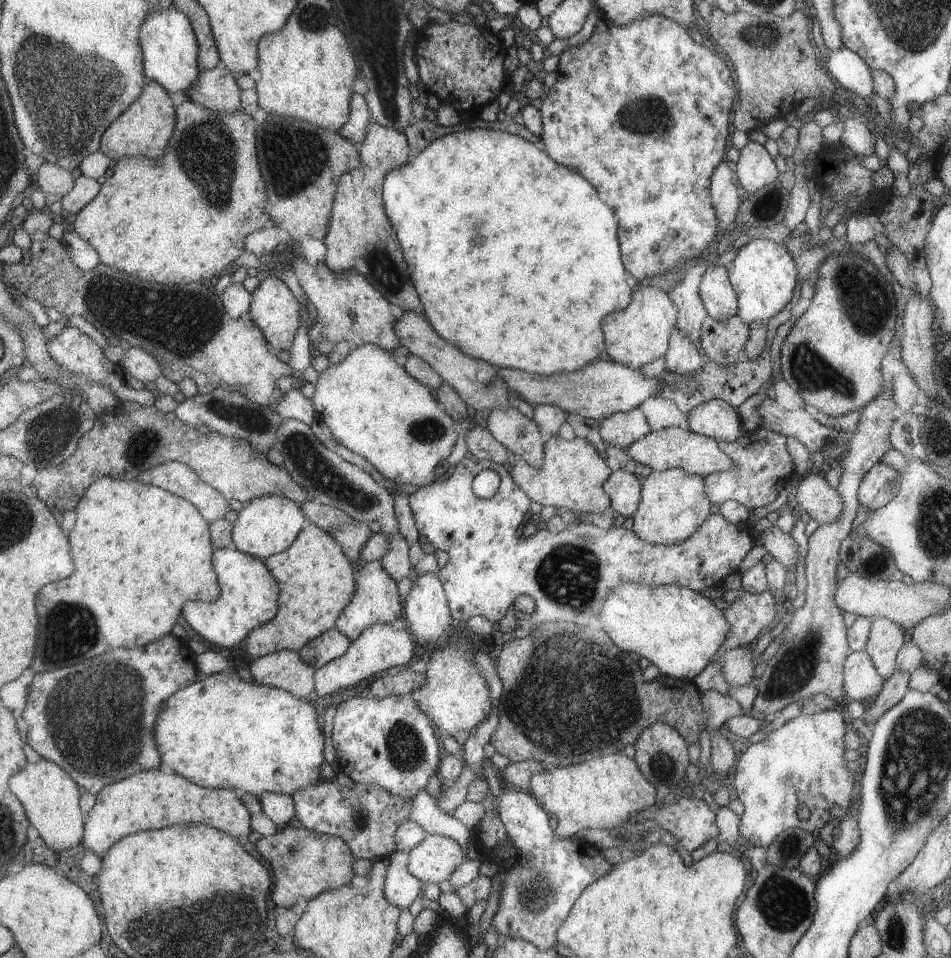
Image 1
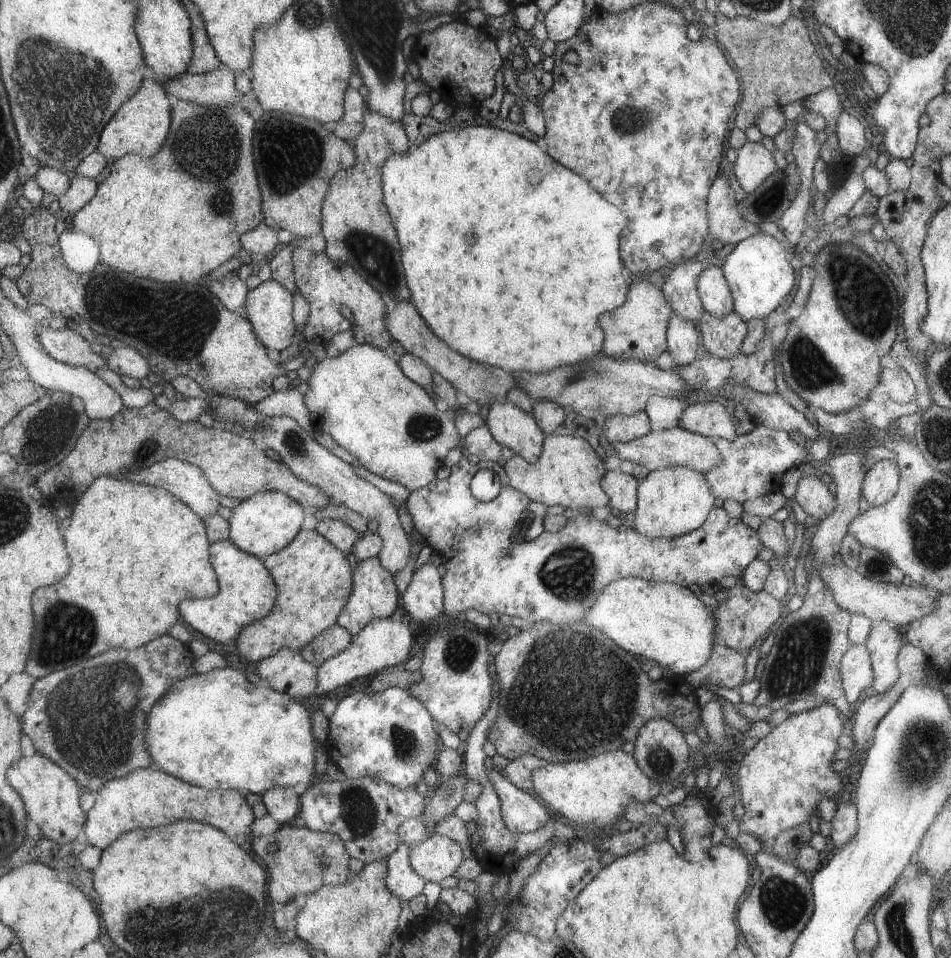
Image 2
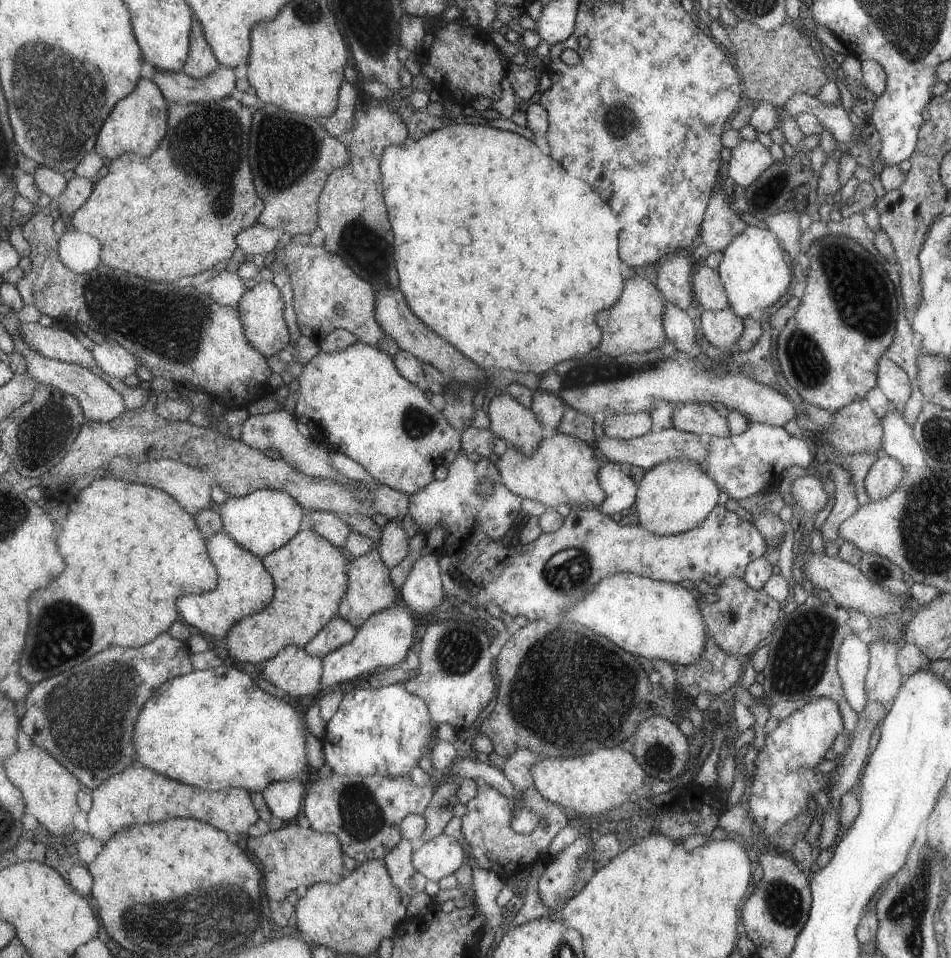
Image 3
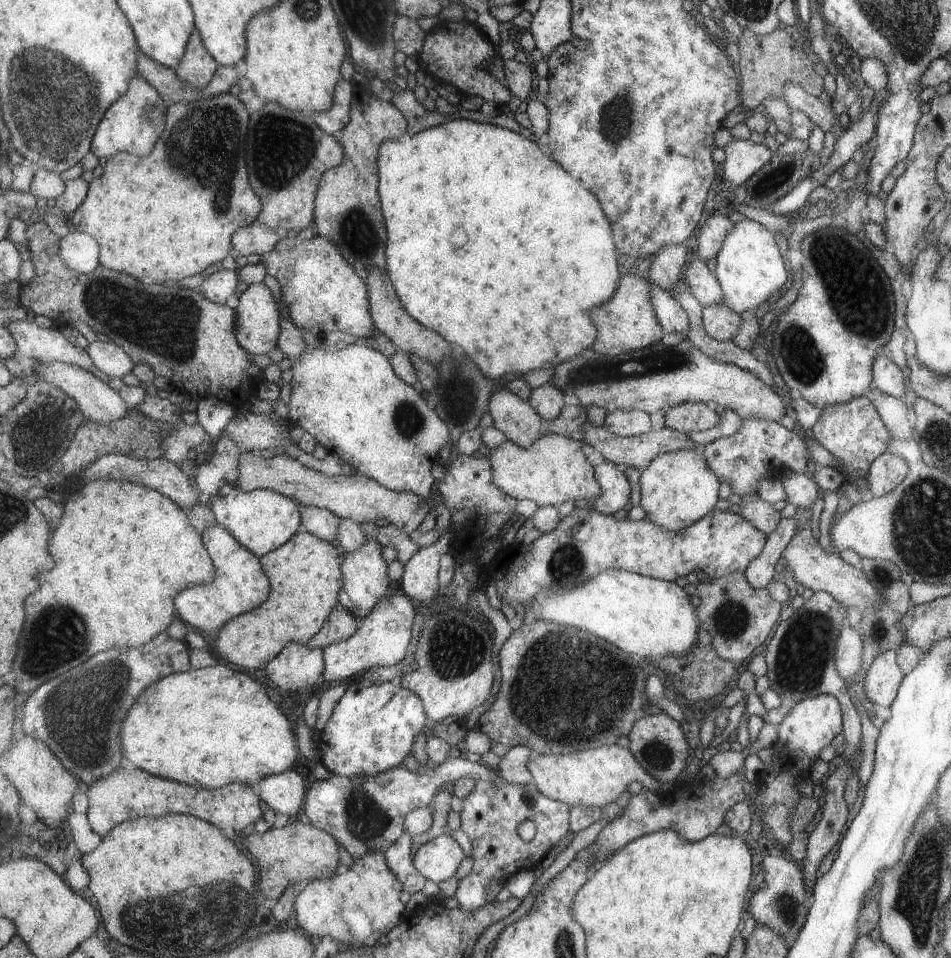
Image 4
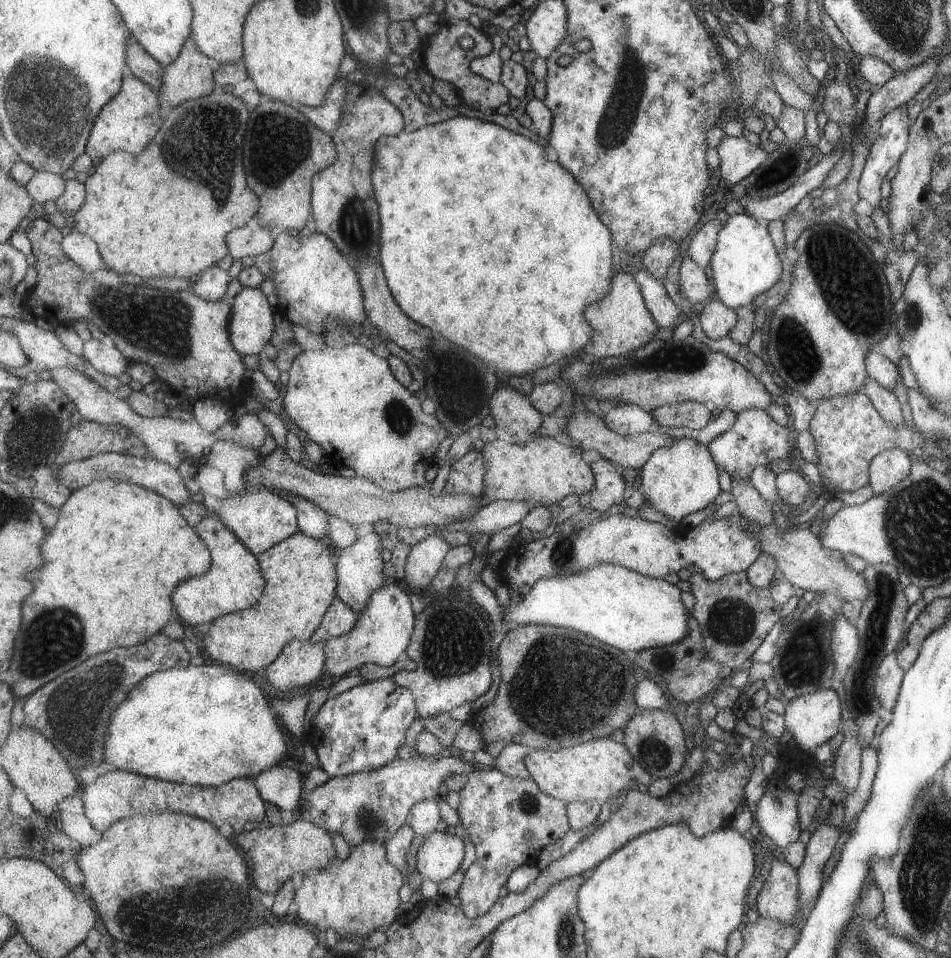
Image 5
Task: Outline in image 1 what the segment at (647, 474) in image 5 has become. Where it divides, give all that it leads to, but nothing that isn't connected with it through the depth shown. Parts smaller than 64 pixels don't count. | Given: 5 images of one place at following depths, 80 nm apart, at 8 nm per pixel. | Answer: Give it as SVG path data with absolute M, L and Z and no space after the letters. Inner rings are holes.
M663 469L651 471L644 478L644 487L641 488L641 501L636 513L632 516L633 526L631 532L641 540L652 545L676 545L688 539L708 518L711 512L711 501L705 494L703 478L697 475L689 475L681 469Z

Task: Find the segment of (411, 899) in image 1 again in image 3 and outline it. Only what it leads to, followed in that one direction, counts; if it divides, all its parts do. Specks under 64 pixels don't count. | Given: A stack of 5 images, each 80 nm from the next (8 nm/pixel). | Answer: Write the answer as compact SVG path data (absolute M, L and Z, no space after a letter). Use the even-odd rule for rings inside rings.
M402 838L401 842L385 858L393 884L396 884L403 895L411 898L425 892L429 881L415 868L413 862L415 851L411 840Z

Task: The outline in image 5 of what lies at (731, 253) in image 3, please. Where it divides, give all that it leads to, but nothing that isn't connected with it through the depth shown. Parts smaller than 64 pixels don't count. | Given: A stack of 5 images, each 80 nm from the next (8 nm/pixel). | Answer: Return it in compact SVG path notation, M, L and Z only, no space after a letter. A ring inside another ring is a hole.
M729 215L716 234L716 250L709 263L715 298L733 310L749 306L755 296L769 290L779 280L781 263L765 226L755 222L752 216Z

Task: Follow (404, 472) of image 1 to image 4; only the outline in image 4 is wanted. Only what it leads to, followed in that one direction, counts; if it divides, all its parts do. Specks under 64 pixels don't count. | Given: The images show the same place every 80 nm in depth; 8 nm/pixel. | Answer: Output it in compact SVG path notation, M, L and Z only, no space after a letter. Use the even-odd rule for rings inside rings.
M365 342L350 344L347 348L342 348L338 351L325 350L323 347L319 347L303 356L300 362L293 366L293 381L291 384L293 390L288 403L290 414L287 418L289 418L289 422L291 422L293 426L301 425L305 431L315 438L317 443L319 442L328 451L328 453L336 452L343 462L347 462L349 465L353 466L357 474L375 479L379 484L385 485L391 490L413 491L420 494L427 501L432 501L433 495L431 494L431 488L433 489L436 485L436 479L435 476L433 476L433 466L439 464L439 452L441 452L447 444L450 446L453 444L452 432L436 409L429 408L427 400L421 396L420 392L417 392L417 390L413 388L413 385L407 384L400 376L397 376L396 370L392 365L391 357L381 354L381 352Z

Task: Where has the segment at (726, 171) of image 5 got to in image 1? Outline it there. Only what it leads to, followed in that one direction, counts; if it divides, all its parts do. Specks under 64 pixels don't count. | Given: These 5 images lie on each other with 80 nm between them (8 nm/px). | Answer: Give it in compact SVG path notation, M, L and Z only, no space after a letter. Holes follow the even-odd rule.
M749 141L739 150L735 164L735 174L743 190L755 192L758 188L773 182L778 175L773 158L765 151L762 144Z

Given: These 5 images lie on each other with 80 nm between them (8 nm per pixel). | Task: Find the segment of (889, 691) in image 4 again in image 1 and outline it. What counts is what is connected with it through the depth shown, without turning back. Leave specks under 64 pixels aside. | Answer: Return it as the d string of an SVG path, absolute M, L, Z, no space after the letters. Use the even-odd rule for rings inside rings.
M883 617L872 619L868 632L868 639L863 649L871 657L877 674L883 680L885 680L895 670L894 664L897 651L905 642L907 642L907 632L897 623Z

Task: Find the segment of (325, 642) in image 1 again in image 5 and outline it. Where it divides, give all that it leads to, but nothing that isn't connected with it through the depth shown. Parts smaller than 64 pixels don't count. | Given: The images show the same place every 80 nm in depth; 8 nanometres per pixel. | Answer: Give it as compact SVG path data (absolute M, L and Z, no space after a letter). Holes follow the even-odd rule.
M337 596L310 641L318 643L347 634L355 628L358 620L359 614L354 608Z

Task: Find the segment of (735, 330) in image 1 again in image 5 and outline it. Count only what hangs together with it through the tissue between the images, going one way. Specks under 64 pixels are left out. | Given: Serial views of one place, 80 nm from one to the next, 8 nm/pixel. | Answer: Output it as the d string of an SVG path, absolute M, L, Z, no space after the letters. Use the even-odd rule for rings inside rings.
M717 298L706 303L698 317L702 331L714 341L727 337L728 332L736 326L734 310L721 304Z

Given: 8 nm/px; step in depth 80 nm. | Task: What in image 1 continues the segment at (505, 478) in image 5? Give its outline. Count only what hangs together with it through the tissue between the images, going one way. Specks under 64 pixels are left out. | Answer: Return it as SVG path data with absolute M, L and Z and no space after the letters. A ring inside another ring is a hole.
M558 436L547 437L545 442L544 464L540 468L532 468L522 459L515 459L510 471L513 484L528 494L543 507L553 506L555 509L565 508L571 512L601 514L611 502L603 490L605 480L612 475L611 470L605 466L601 455L593 446L580 437L563 440Z

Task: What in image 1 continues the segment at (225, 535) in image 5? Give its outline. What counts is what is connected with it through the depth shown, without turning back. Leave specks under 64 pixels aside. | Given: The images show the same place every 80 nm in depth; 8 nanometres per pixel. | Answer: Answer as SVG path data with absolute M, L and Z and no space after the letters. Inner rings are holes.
M234 546L215 549L213 558L222 588L221 596L214 602L189 600L182 615L203 639L219 647L239 648L248 639L249 632L277 616L280 585L265 561L240 552Z

